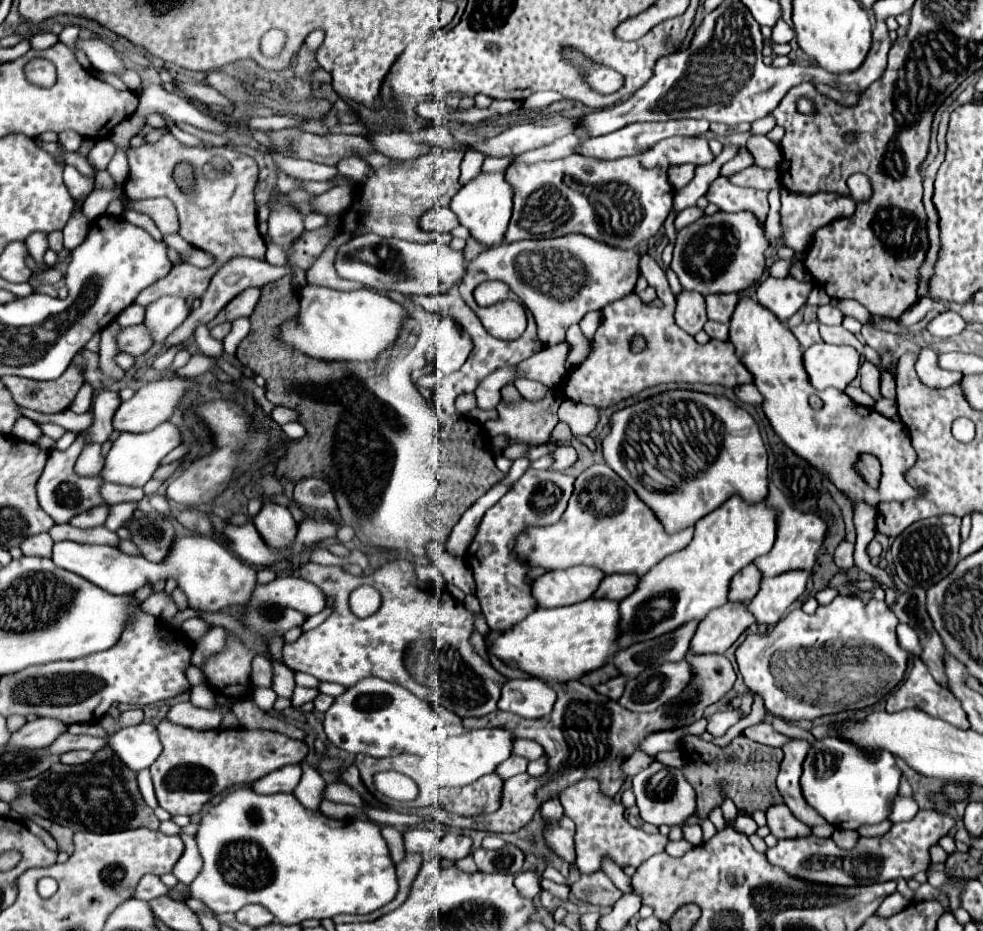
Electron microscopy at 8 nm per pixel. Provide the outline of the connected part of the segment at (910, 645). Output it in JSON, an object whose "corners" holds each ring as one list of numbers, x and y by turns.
{"corners":[[899,625,899,627,897,627,897,639,899,639,899,645,901,645,901,647,909,649,909,653,915,653,915,655,921,653,917,633,915,633,911,627,907,627,907,625]]}

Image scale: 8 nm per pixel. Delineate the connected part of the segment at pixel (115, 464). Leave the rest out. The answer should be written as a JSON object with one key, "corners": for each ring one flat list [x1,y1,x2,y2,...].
{"corners":[[163,423,147,433,121,433,115,441,111,451,107,453,105,467,101,477,113,483,123,483,123,485,133,485,133,487,143,487,155,473,157,467,161,467,163,457,173,451,177,445,181,445,181,431,173,423]]}

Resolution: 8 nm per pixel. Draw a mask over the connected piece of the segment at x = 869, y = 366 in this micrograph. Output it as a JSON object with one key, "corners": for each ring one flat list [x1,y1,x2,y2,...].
{"corners":[[863,361,863,365,859,367,859,375,861,375,861,389,867,391,873,399,879,399,879,369,871,363,871,361]]}

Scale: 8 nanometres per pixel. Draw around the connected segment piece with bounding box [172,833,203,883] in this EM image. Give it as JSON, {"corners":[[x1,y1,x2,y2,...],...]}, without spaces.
{"corners":[[183,833,181,839,185,843,185,851,183,851,181,859,177,861,172,873,181,883,191,883,199,875,199,869,203,867,203,861,201,861,197,845,195,845,195,835]]}

